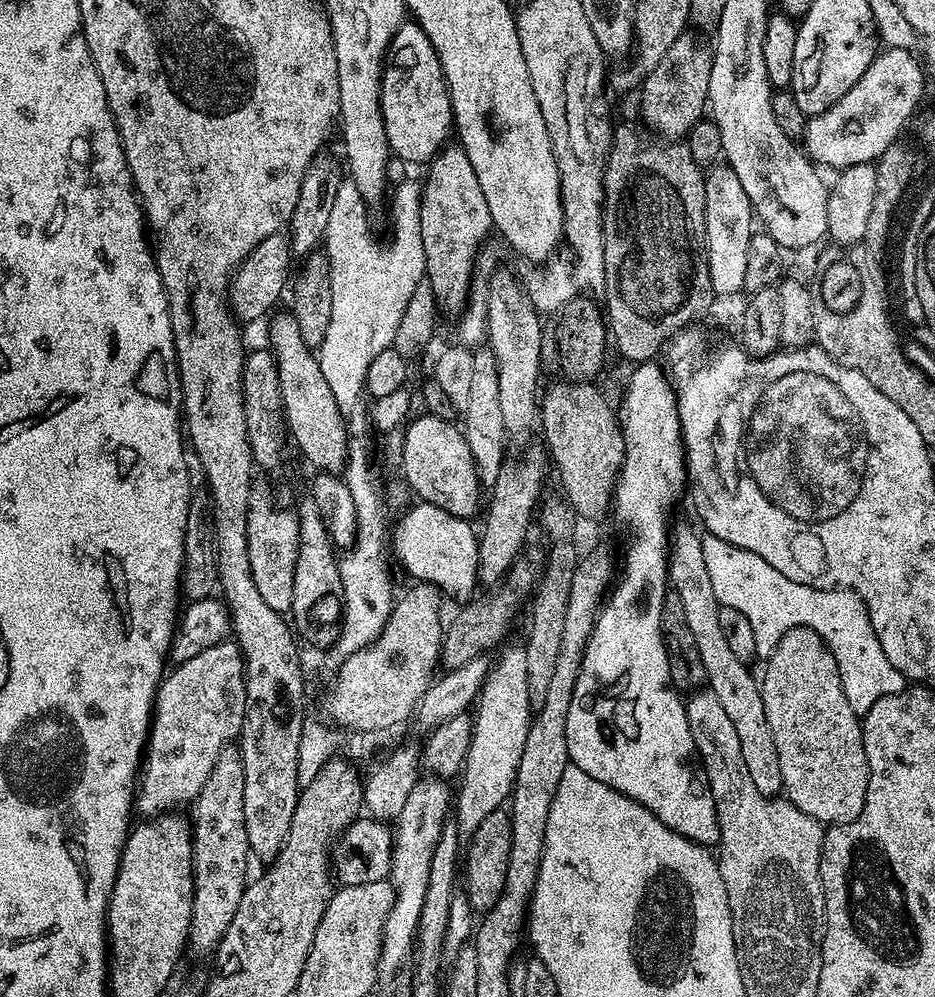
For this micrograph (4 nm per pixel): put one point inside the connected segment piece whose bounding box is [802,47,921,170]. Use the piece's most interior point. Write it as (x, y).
(867, 119)

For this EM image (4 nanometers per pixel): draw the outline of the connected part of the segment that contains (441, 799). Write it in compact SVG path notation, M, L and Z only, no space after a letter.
M440 778L417 780L414 790L410 790L406 798L406 806L402 806L402 814L398 814L394 821L390 879L392 888L396 891L396 901L386 918L380 947L381 981L394 979L400 963L407 956L409 959L414 948L416 927L420 925L422 902L426 902L426 886L430 880L430 858L434 858L434 846L438 846L438 838L442 836L444 825L449 823L450 809L454 804L453 793L448 793L444 784L447 783Z

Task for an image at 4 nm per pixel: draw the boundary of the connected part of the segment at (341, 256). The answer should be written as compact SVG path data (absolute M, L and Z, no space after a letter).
M419 179L406 180L393 189L388 204L392 226L389 244L379 244L372 237L368 205L352 181L340 184L333 203L329 227L322 241L329 260L330 290L333 291L330 326L318 347L318 359L334 394L334 402L338 402L338 410L349 421L358 419L363 412L365 415L366 370L370 370L370 362L374 362L382 350L393 347L406 306L425 277L426 254L422 250L420 223L422 190L423 183Z

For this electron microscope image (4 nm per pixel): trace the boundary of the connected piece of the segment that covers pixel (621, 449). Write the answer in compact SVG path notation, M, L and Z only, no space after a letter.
M559 382L543 389L538 404L538 424L544 427L546 451L554 465L554 472L560 475L560 484L564 487L563 499L576 511L577 517L584 520L600 520L609 515L614 504L614 489L620 478L620 469L626 459L626 432L616 421L616 412L608 405L608 400L595 388L592 382Z

